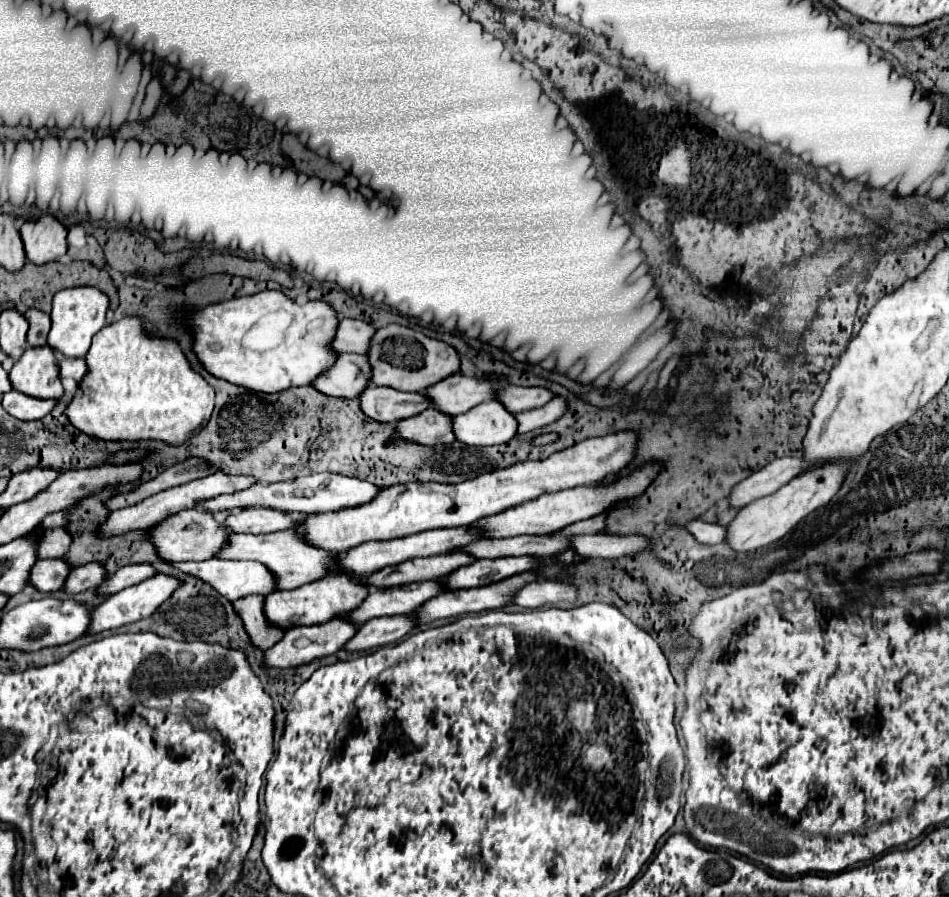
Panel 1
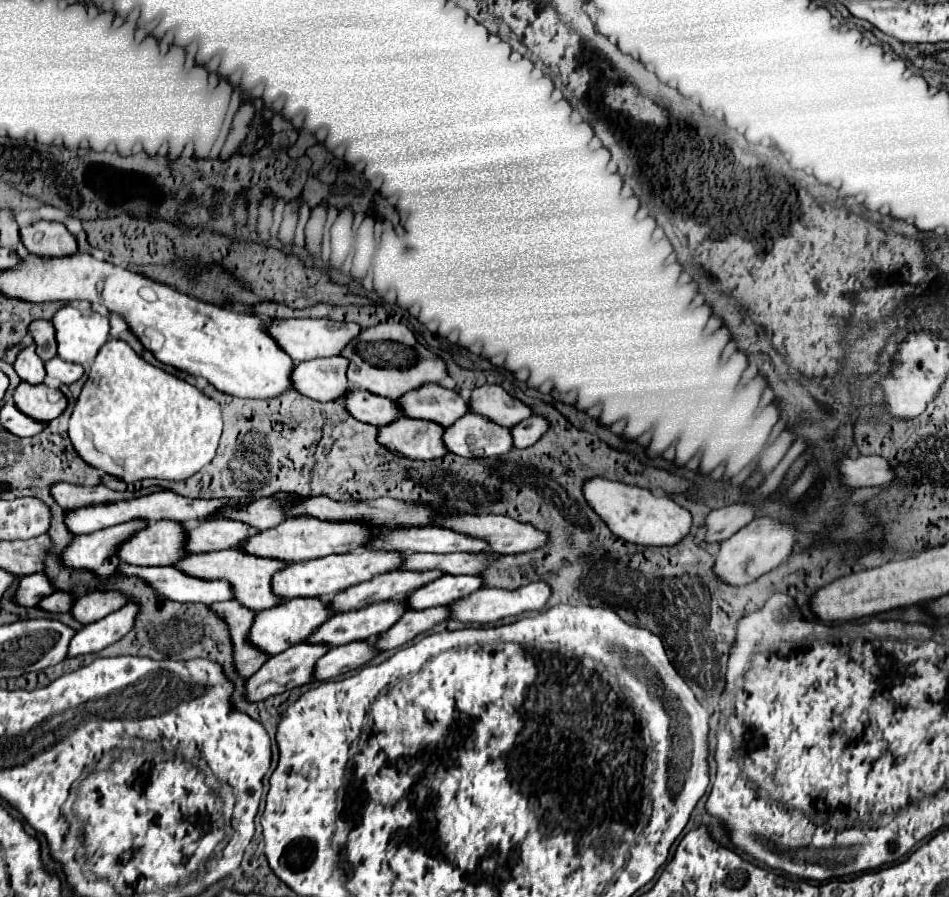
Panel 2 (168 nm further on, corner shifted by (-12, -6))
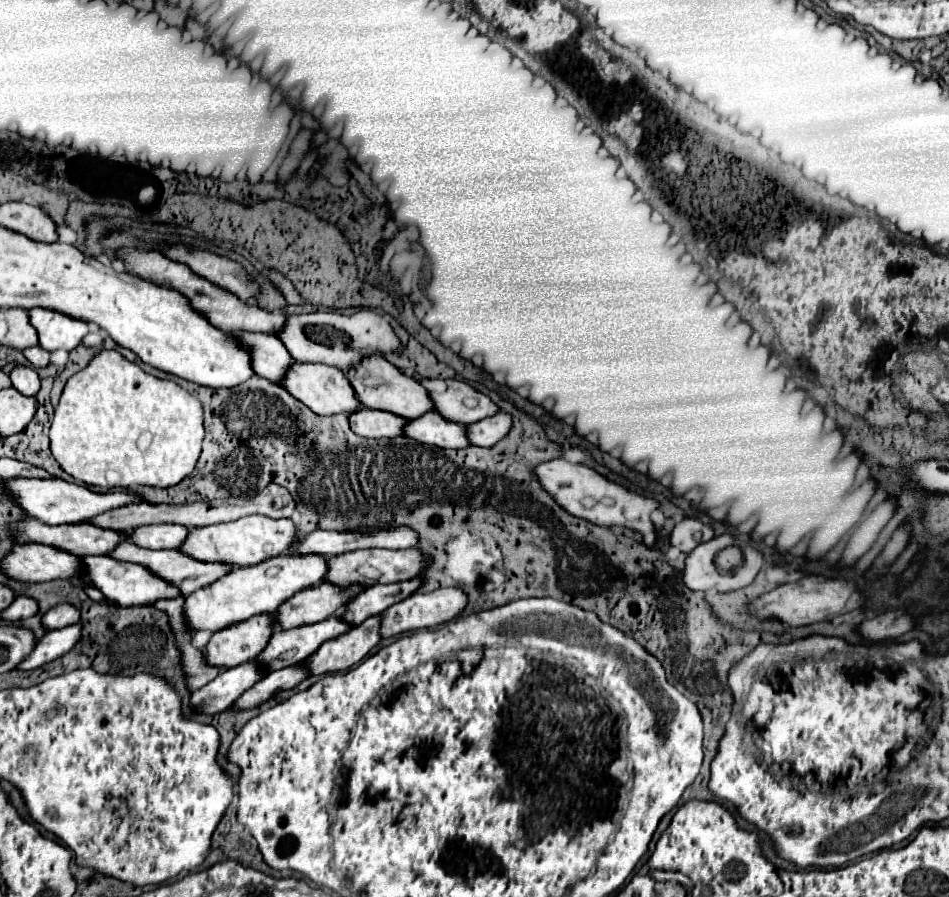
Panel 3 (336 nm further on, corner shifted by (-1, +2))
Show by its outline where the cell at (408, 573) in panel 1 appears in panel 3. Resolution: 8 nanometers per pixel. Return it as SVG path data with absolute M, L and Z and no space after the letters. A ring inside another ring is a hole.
M330 583L302 589L274 611L274 623L280 625L280 629L294 629L302 625L314 625L326 617L338 617L344 611L344 605L360 591L362 589L358 589L358 585L350 589L334 589Z

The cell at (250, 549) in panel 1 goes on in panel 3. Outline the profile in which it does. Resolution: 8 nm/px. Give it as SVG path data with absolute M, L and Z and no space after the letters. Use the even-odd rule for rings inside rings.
M130 543L130 545L118 545L118 549L114 549L114 553L108 553L108 557L114 557L114 559L118 559L118 561L128 561L128 563L136 563L136 565L142 565L142 567L150 569L150 573L154 573L154 575L162 577L164 581L172 583L174 587L178 587L178 591L182 593L182 597L190 595L190 593L192 593L194 589L202 589L202 587L206 587L206 585L214 583L214 581L216 581L218 577L222 577L222 575L230 573L232 569L236 569L236 567L232 567L232 565L226 565L226 563L200 563L200 561L196 561L196 559L192 559L192 557L184 555L184 553L178 553L176 549L152 551L152 549L142 549L142 547L138 547L138 545L132 545L132 543Z

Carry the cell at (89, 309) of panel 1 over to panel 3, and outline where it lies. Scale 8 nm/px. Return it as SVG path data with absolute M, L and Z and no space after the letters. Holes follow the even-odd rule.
M30 309L28 317L30 325L38 333L40 347L46 351L56 349L72 351L80 345L82 337L88 333L88 325L84 321L76 321L62 313L52 313L48 309Z

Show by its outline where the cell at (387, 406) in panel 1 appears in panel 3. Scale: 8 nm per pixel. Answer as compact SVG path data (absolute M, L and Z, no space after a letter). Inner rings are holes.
M294 361L294 365L290 365L290 371L286 371L286 377L282 379L282 387L286 387L288 393L294 393L298 401L308 405L318 415L354 413L356 409L360 409L360 403L354 397L354 389L350 387L346 373L334 369L332 365L312 365Z

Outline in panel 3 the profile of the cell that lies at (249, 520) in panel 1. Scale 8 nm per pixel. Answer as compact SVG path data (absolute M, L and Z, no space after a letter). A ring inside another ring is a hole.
M158 523L158 525L140 525L126 533L130 533L130 541L134 545L144 549L178 549L188 535L188 527Z

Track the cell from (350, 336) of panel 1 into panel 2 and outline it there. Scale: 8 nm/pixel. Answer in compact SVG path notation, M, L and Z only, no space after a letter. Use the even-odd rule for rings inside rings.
M277 319L269 325L269 333L295 361L311 361L341 355L341 349L361 333L361 327L357 323L337 323L331 319Z

